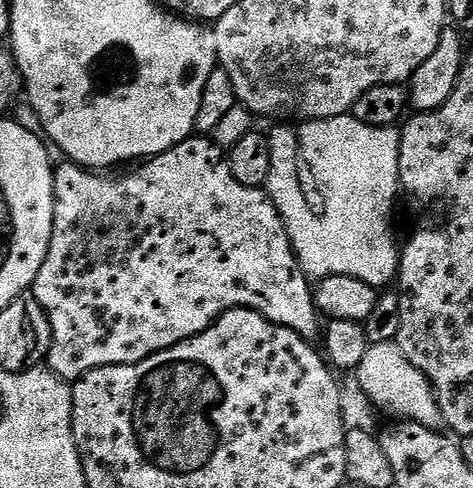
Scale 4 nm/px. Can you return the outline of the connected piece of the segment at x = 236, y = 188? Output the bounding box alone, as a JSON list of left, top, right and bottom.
[33,137,321,381]

